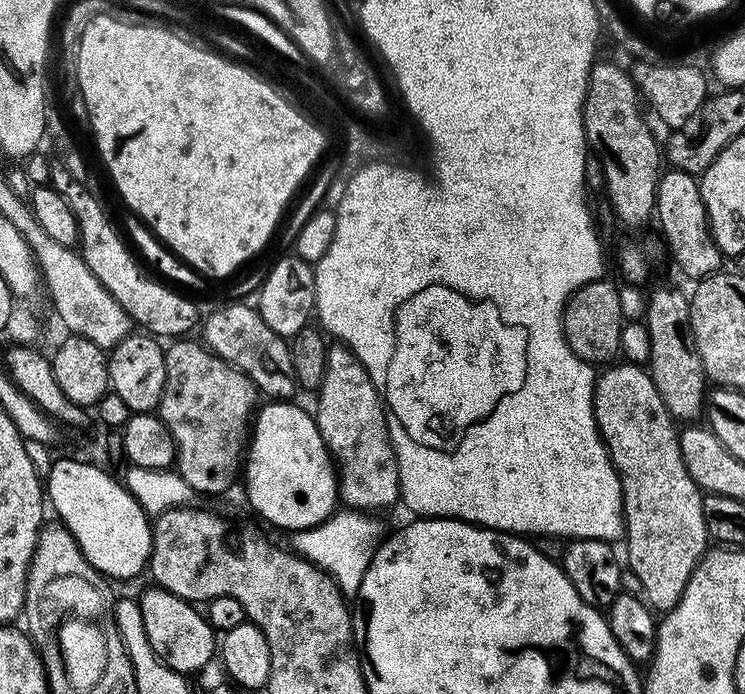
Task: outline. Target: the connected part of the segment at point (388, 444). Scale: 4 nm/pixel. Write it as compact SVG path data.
M336 342L328 348L325 376L318 389L320 397L314 407L314 419L322 434L322 442L328 447L333 461L338 465L338 496L352 510L376 510L388 508L400 500L400 479L394 445L388 433L388 413L366 366L343 344Z

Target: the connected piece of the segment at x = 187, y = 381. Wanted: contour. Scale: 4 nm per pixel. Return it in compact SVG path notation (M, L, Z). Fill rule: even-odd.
M186 338L173 341L166 352L166 386L163 388L158 415L170 430L176 448L176 471L197 495L216 496L229 490L239 477L250 438L258 389L244 372L218 358L199 341Z

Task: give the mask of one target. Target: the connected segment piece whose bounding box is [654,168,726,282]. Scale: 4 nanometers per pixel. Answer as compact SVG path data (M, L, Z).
M677 168L665 171L656 186L655 219L660 219L660 232L672 251L672 260L692 279L692 282L705 280L715 272L721 271L726 257L714 242L708 225L706 206L702 202L700 181L688 172Z

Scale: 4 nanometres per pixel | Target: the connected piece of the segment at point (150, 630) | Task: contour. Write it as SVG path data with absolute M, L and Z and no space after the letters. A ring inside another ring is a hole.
M149 586L138 596L138 603L142 610L142 626L146 626L146 638L150 638L150 646L159 654L160 661L170 665L175 672L200 672L211 662L212 655L217 655L217 633L208 623L205 613L196 609L199 607L195 603L155 586ZM168 652L184 652L184 660L172 661Z

